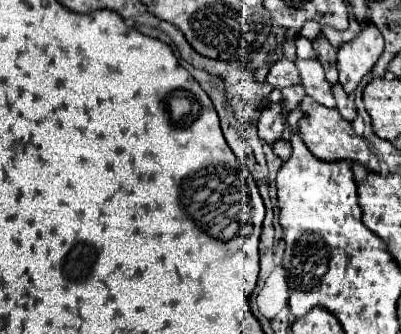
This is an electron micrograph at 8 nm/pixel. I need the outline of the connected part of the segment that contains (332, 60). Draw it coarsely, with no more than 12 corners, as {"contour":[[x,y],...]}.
{"contour":[[324,36],[314,40],[314,50],[326,70],[326,80],[338,84],[336,50]]}

